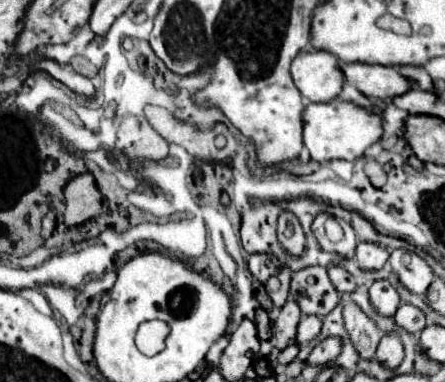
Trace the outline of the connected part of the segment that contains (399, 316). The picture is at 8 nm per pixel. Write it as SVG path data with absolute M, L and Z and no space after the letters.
M403 303L397 309L393 319L395 319L395 325L399 325L407 333L419 333L425 327L425 315L417 307L413 307L409 303Z

